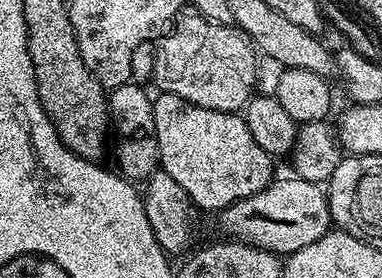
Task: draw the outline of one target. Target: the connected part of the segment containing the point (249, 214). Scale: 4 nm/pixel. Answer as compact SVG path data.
M294 175L276 176L265 188L257 191L257 195L225 207L218 217L219 225L227 232L224 234L228 238L280 255L301 251L301 247L317 243L317 239L333 229L324 186L314 185Z

